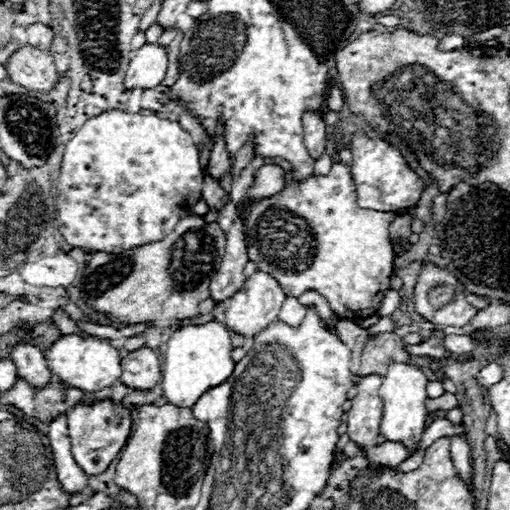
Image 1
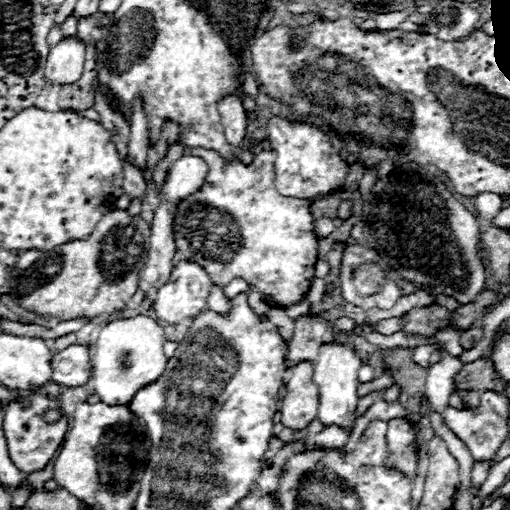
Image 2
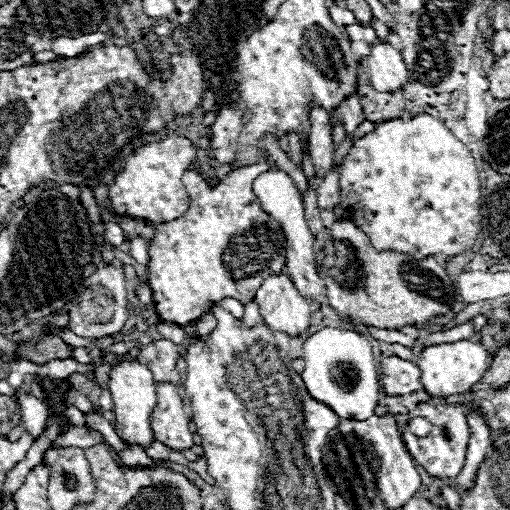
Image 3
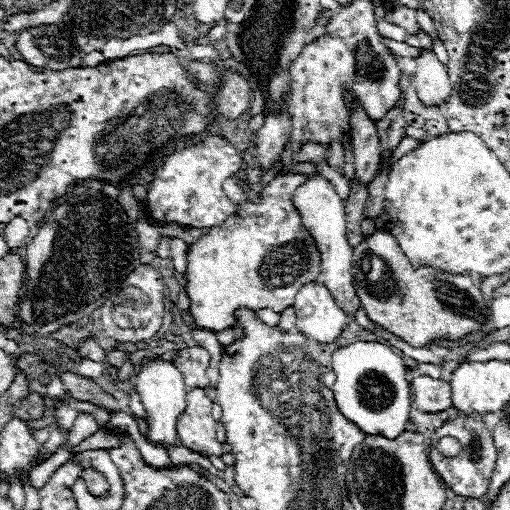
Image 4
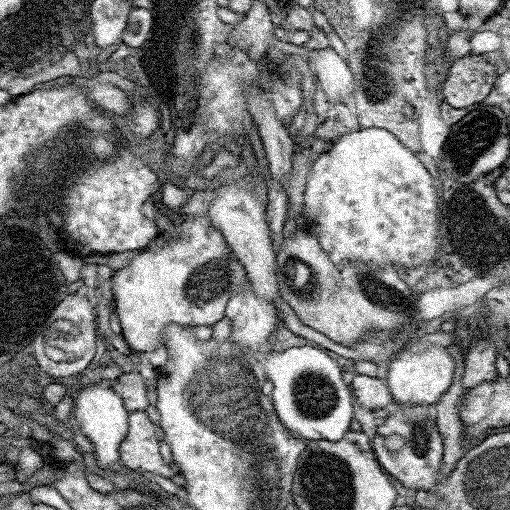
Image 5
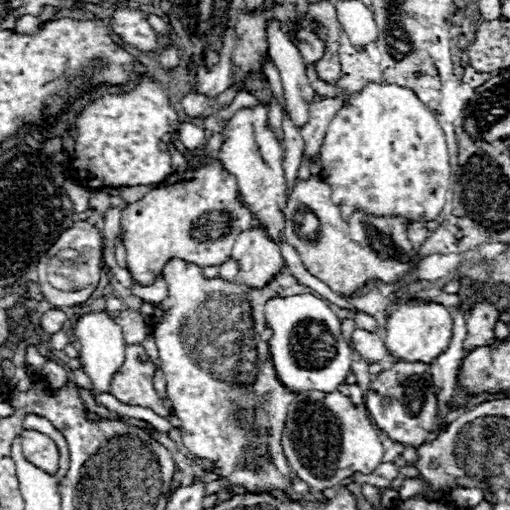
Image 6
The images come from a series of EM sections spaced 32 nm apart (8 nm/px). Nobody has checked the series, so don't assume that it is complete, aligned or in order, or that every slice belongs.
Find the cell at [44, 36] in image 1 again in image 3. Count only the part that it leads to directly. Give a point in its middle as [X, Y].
[503, 40]

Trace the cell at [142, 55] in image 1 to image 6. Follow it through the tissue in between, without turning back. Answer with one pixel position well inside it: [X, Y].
[355, 18]

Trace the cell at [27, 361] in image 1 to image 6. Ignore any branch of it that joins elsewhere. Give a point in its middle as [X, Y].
[481, 319]

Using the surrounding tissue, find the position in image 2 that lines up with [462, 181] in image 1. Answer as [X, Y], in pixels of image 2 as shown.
[384, 164]

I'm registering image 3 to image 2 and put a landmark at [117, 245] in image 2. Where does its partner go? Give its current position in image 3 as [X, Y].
[346, 259]

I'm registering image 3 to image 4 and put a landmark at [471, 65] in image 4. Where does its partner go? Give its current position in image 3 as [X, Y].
[423, 44]

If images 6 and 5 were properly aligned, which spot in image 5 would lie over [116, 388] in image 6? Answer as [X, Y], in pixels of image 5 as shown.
[123, 455]

